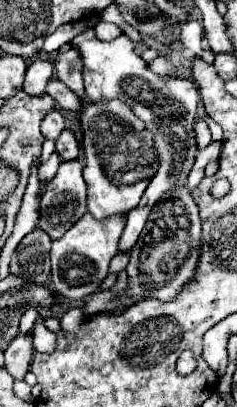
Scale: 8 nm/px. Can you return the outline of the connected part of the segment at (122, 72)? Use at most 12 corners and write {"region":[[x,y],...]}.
{"region":[[129,37],[71,41],[91,103],[121,99],[161,159],[129,211],[129,253],[151,207],[185,185],[197,143],[191,79],[149,71]]}

